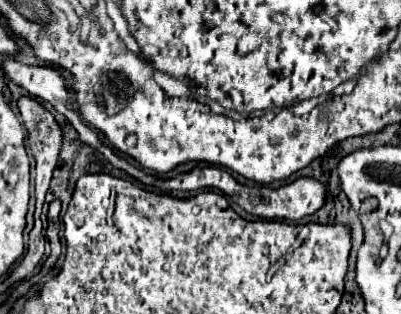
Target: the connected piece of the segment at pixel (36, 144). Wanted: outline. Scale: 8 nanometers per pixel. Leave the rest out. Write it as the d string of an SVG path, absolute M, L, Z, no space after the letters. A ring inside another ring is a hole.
M30 96L18 100L18 109L36 160L36 186L50 186L52 172L58 164L62 130L54 116Z

